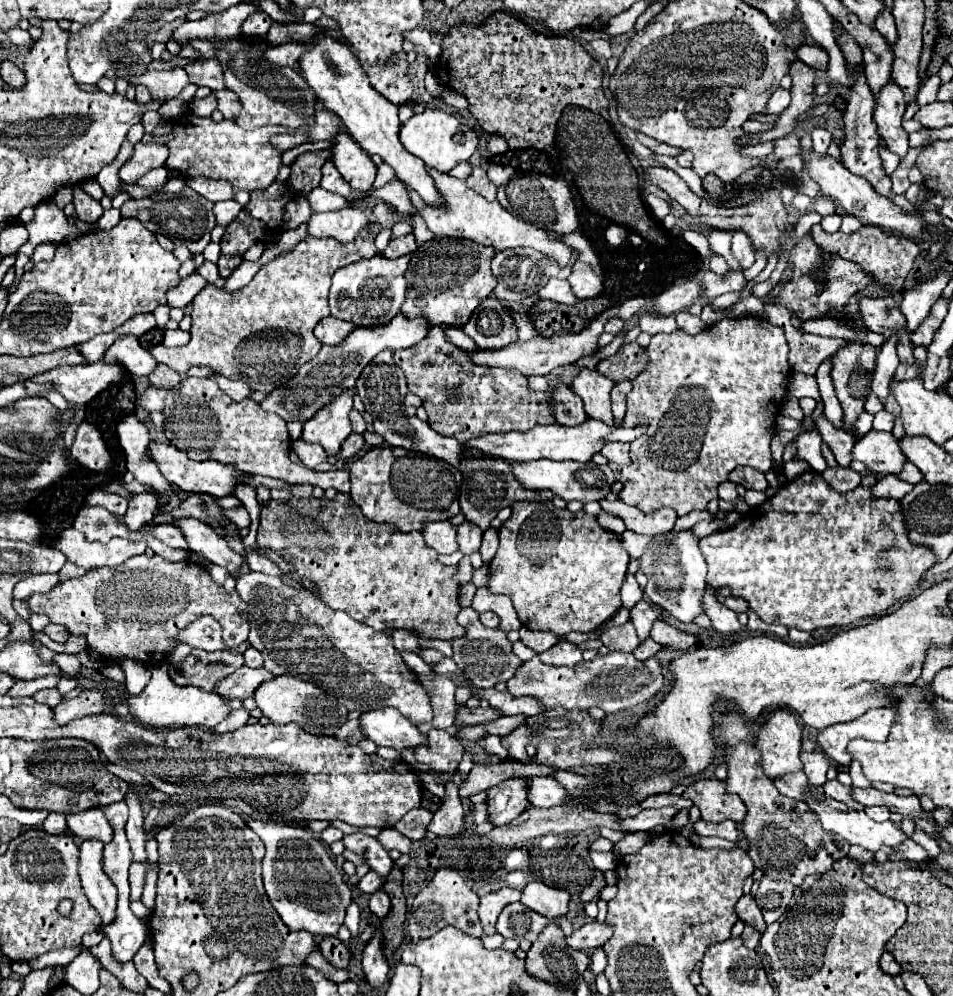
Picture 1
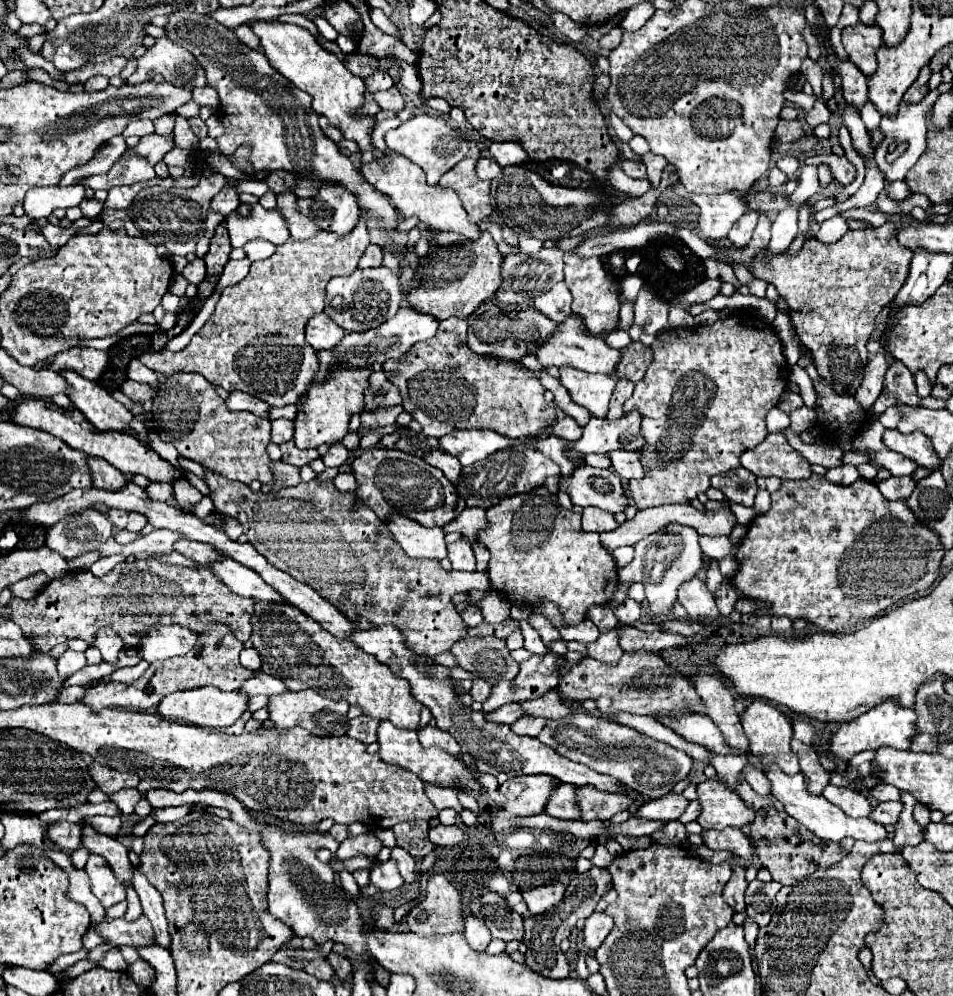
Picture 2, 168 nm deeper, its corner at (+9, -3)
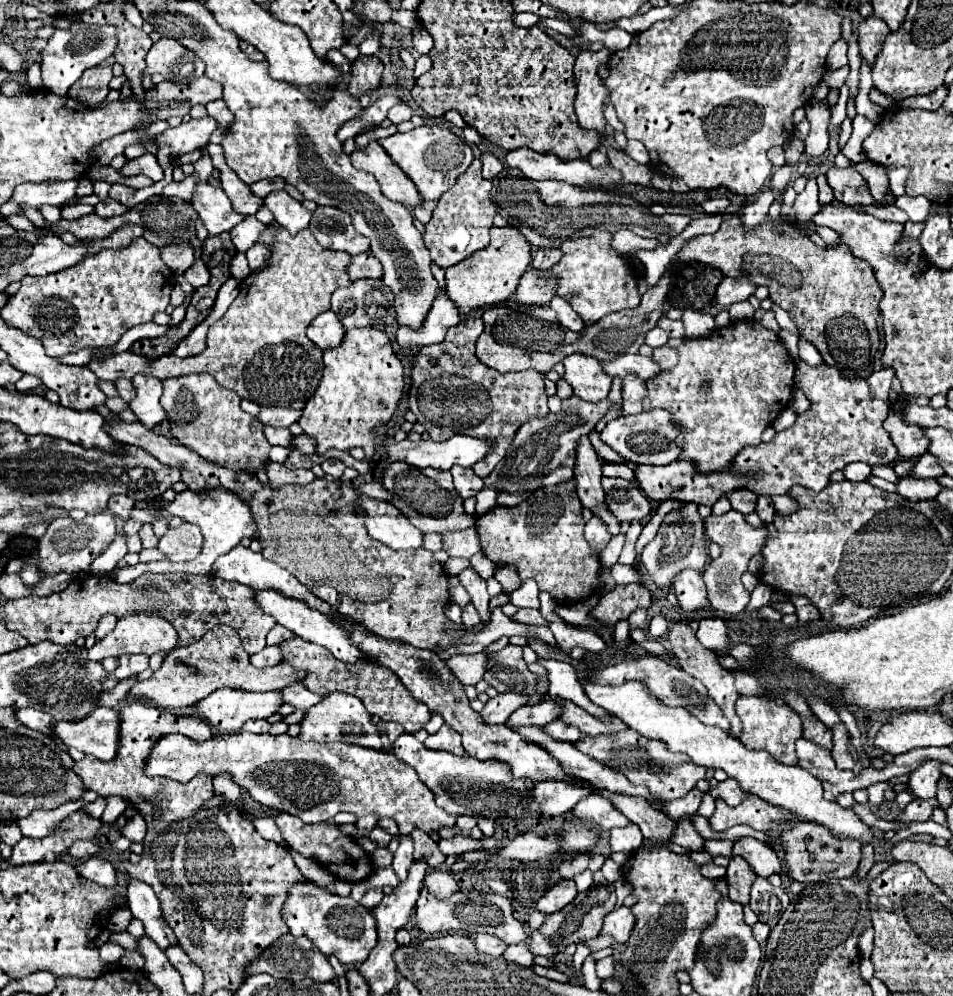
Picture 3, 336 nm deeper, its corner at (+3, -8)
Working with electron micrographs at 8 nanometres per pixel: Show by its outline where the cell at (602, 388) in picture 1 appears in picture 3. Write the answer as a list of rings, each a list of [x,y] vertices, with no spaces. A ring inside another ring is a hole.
[[[570,354],[564,358],[564,368],[566,368],[564,380],[572,386],[574,396],[588,402],[606,400],[612,378],[602,372],[602,366],[598,360],[590,356]]]

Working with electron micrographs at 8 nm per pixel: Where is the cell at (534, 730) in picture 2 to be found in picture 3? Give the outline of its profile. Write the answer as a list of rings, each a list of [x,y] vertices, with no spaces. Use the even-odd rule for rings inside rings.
[[[554,720],[554,722],[546,724],[542,730],[544,730],[550,738],[554,738],[554,740],[564,740],[564,742],[576,742],[576,740],[580,740],[580,736],[582,736],[582,732],[578,732],[578,728],[572,728],[572,726],[568,726],[568,724],[564,724],[562,720]]]

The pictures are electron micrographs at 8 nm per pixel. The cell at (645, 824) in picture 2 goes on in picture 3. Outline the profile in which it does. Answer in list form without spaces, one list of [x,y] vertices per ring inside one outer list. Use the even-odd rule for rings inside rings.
[[[690,820],[676,822],[676,828],[674,828],[670,842],[684,846],[684,848],[690,848],[690,850],[704,850],[704,838],[694,830]]]

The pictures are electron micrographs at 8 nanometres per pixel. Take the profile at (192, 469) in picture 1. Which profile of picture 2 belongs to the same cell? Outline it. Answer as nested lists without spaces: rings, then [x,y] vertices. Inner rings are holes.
[[[26,397],[10,411],[10,419],[14,423],[18,423],[18,425],[26,425],[26,427],[36,427],[36,429],[48,431],[48,433],[56,435],[58,439],[62,439],[64,443],[68,443],[70,447],[74,447],[74,449],[86,451],[92,457],[106,459],[110,465],[114,465],[122,473],[126,473],[126,471],[142,473],[150,481],[164,481],[164,483],[172,483],[174,479],[184,477],[178,469],[174,469],[168,461],[160,459],[152,449],[144,447],[134,437],[124,435],[120,431],[118,433],[116,431],[98,431],[96,427],[92,427],[92,423],[88,423],[88,419],[80,413],[80,409],[62,409],[62,407],[58,407],[52,401]]]

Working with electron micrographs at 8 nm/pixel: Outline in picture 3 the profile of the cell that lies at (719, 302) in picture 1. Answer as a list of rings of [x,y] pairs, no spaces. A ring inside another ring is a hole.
[[[894,204],[883,207],[872,205],[865,206],[864,212],[881,220],[897,222],[903,225],[909,220],[908,215],[904,211],[898,209]]]

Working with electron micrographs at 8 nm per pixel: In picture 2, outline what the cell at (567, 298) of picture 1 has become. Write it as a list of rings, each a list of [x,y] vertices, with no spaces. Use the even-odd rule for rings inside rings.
[[[556,283],[550,291],[546,291],[534,301],[534,307],[552,321],[560,323],[560,319],[568,319],[568,315],[572,315],[570,303],[572,303],[572,295],[568,287],[564,283]]]

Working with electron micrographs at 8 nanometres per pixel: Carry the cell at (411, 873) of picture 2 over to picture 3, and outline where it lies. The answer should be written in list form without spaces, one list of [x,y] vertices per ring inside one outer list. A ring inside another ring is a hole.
[[[426,886],[420,890],[420,898],[416,904],[416,926],[426,934],[484,932],[484,934],[498,936],[506,944],[520,944],[528,938],[524,924],[514,918],[512,902],[506,896],[498,896],[498,894],[466,896],[462,892],[456,892],[454,896],[450,896],[450,900],[438,900],[438,898],[430,896]]]

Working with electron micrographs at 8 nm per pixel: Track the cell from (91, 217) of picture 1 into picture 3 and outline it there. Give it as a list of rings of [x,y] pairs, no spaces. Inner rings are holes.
[[[106,200],[106,202],[98,202],[96,206],[96,214],[98,216],[102,216],[102,218],[108,218],[108,216],[118,216],[118,214],[122,214],[122,212],[126,212],[128,208],[124,206],[124,204],[120,204],[120,202],[116,202],[116,200]]]

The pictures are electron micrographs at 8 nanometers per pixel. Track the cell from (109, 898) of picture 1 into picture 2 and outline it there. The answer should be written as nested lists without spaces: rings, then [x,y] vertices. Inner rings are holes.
[[[144,917],[144,923],[134,923],[122,919],[106,919],[98,927],[94,927],[102,937],[108,937],[106,945],[100,945],[90,951],[90,961],[98,963],[104,953],[116,945],[132,945],[132,947],[148,947],[154,943],[154,931],[152,923],[148,923],[148,917]]]

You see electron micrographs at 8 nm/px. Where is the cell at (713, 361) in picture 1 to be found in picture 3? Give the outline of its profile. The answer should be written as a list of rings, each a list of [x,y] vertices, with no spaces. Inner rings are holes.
[[[732,322],[716,328],[706,338],[686,338],[678,348],[678,364],[672,370],[662,370],[658,376],[646,380],[648,396],[642,402],[644,410],[664,408],[672,414],[672,424],[680,428],[676,444],[682,450],[680,460],[694,462],[700,474],[720,472],[728,468],[736,454],[746,446],[758,446],[762,432],[774,422],[782,404],[790,402],[794,386],[794,360],[780,342],[778,334],[766,330],[758,322]]]

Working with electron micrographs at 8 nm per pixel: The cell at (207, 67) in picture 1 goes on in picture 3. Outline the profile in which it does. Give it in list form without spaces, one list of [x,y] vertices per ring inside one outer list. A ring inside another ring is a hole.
[[[160,38],[152,44],[148,56],[146,56],[146,68],[142,72],[144,76],[162,74],[166,80],[186,80],[204,74],[204,62],[194,56],[188,48],[182,48],[176,40]]]

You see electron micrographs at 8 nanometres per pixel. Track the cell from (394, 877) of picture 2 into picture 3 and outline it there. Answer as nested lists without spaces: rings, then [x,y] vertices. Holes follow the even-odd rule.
[[[402,836],[400,846],[398,846],[396,854],[394,854],[394,862],[392,862],[392,870],[396,872],[400,882],[406,880],[412,862],[414,862],[414,858],[412,858],[412,840],[410,840],[410,836]]]

